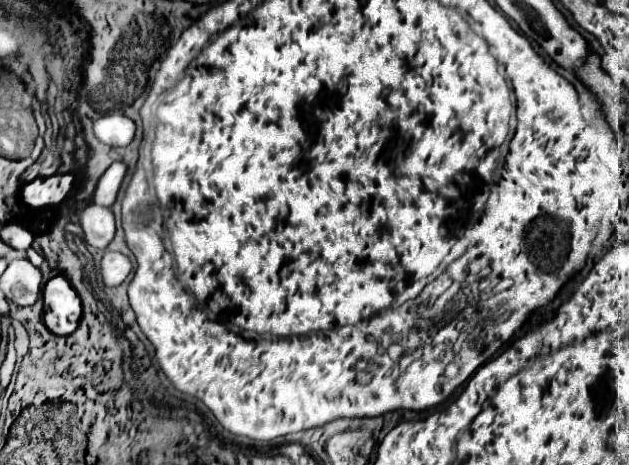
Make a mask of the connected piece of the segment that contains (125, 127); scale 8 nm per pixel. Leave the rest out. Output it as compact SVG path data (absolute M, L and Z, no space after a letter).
M120 113L102 115L94 121L96 139L110 147L126 147L134 139L134 133L136 133L136 125Z

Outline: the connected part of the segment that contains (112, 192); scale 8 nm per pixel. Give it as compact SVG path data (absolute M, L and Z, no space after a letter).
M112 163L102 177L96 183L94 195L92 195L92 203L102 205L102 207L112 207L112 203L116 201L118 189L120 189L120 181L126 175L126 165L124 163Z

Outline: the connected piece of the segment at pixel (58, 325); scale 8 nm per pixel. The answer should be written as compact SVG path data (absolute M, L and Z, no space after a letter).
M64 275L52 277L42 291L44 311L42 321L54 335L70 335L76 331L82 317L80 297Z

